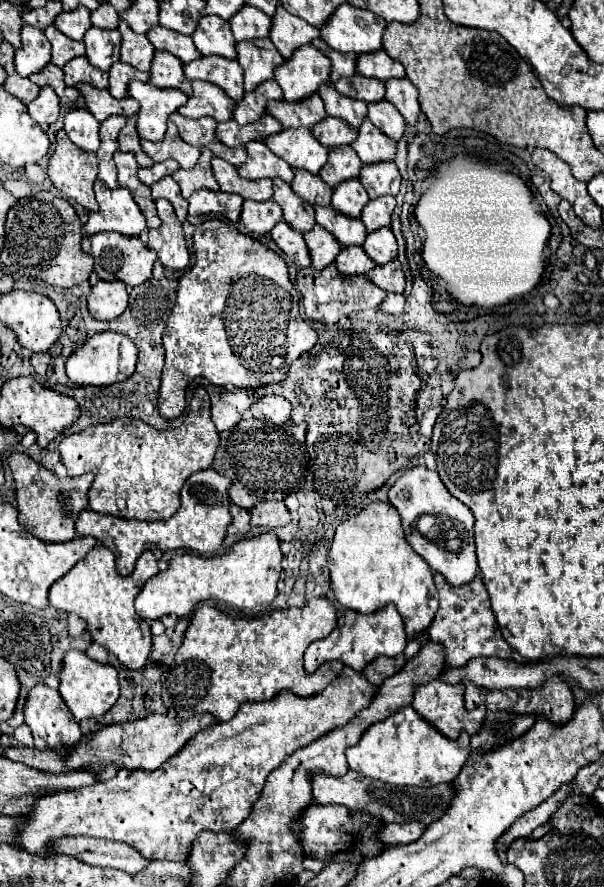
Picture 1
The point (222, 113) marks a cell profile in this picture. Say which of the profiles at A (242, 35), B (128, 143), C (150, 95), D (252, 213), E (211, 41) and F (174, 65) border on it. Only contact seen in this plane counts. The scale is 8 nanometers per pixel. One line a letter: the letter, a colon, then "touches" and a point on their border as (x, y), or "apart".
A: apart
B: apart
C: touches (183, 104)
D: apart
E: apart
F: touches (192, 88)

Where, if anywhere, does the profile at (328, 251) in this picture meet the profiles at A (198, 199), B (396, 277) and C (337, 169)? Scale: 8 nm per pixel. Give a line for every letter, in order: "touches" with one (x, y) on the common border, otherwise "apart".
A: apart
B: apart
C: apart

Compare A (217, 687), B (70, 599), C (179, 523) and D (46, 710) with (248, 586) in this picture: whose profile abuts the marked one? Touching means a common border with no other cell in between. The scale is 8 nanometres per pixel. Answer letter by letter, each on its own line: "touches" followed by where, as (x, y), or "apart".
A: touches (253, 616)
B: touches (137, 594)
C: touches (204, 555)
D: apart

